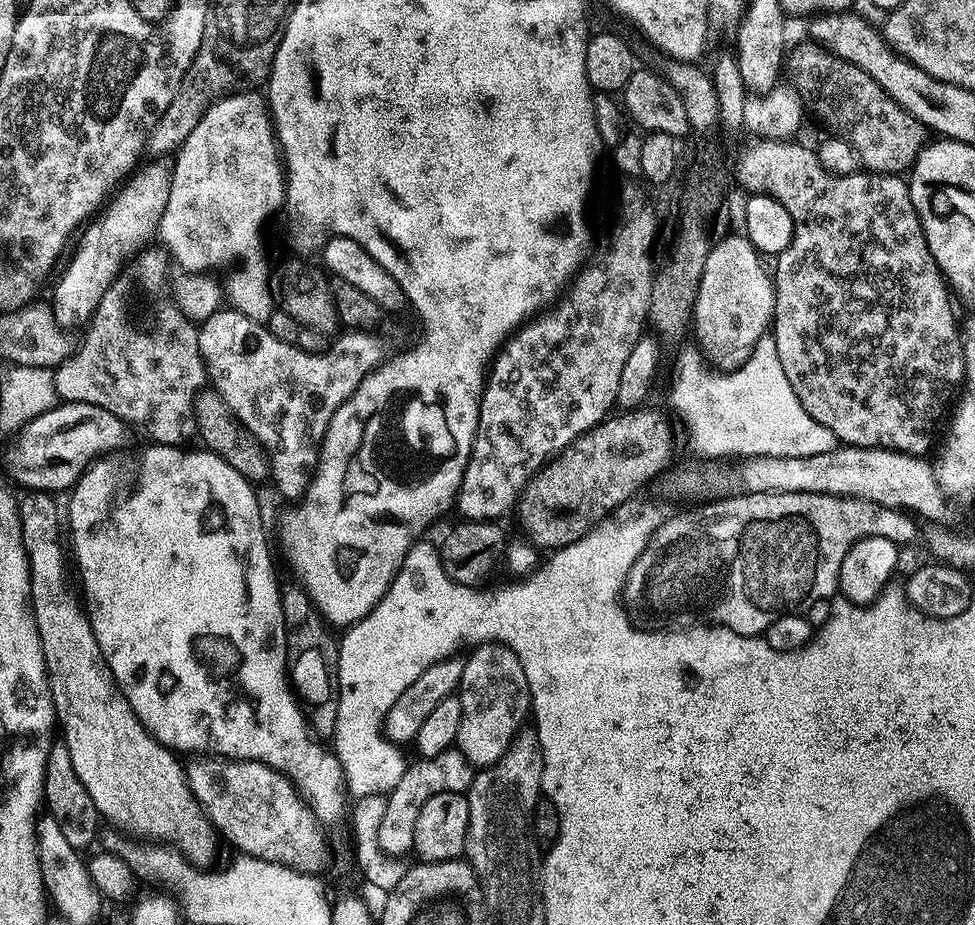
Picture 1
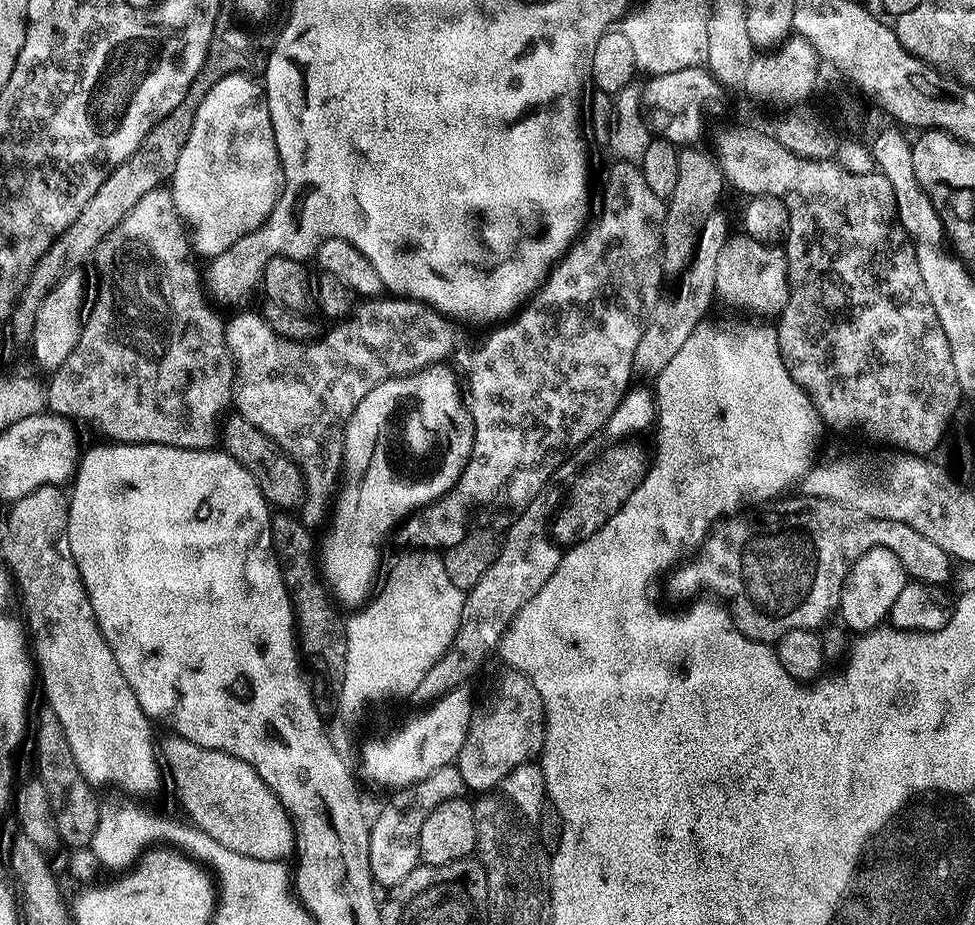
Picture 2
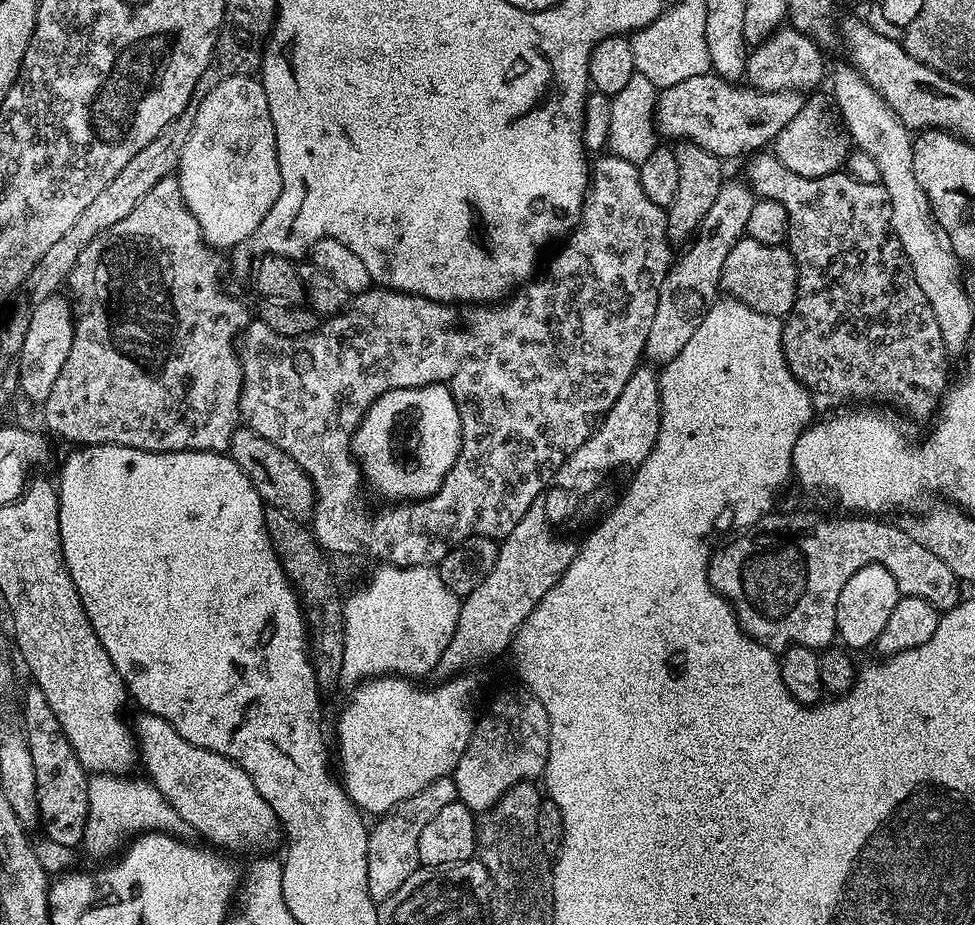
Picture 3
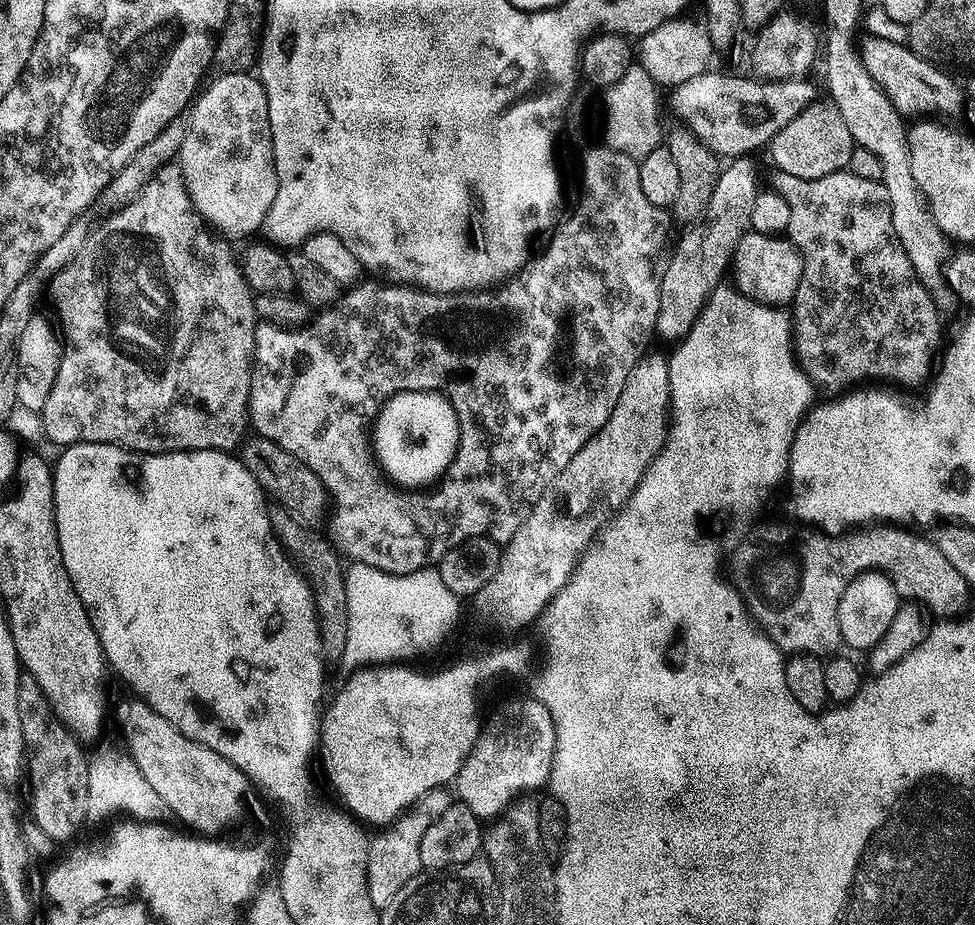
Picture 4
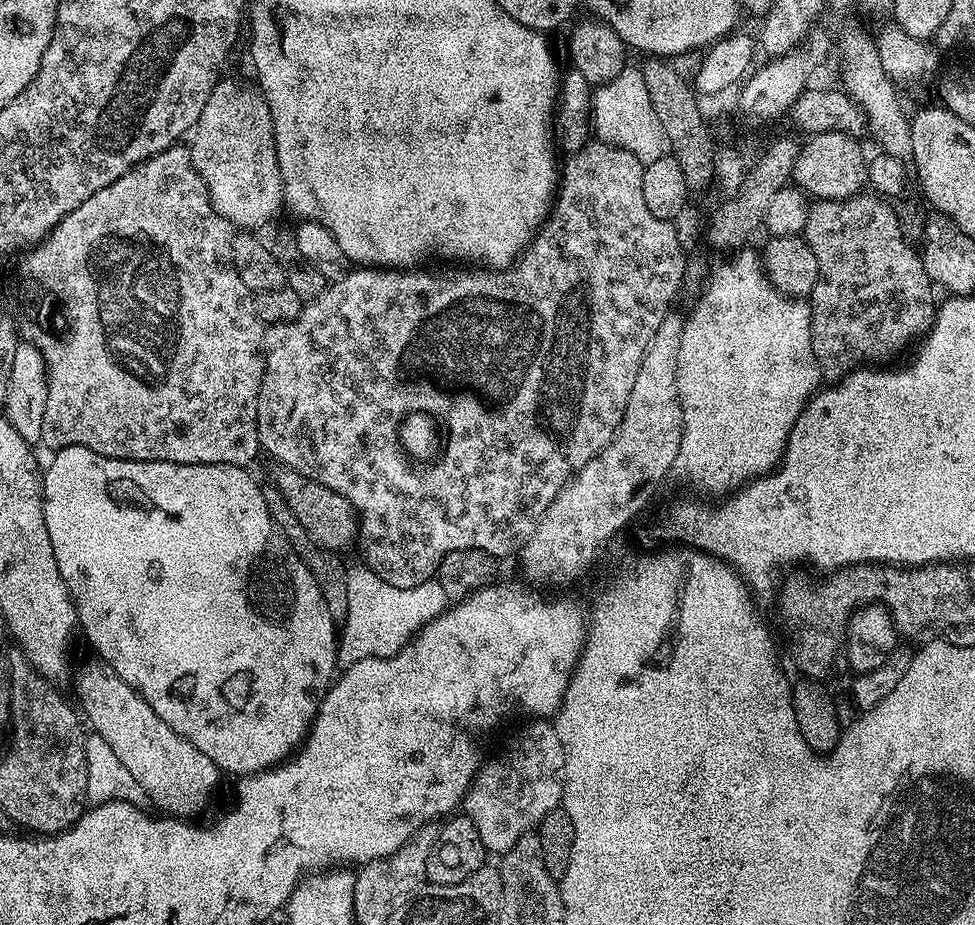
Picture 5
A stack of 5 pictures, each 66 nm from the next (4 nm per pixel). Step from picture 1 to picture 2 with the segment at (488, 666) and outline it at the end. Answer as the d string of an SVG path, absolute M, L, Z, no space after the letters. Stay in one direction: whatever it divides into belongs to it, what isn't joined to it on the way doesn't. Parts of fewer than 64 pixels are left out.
M515 666L503 669L488 684L488 689L481 694L472 706L472 717L465 732L465 741L461 750L455 757L454 763L460 769L462 782L465 789L473 793L483 794L494 788L500 780L519 764L527 763L531 758L539 757L541 748L544 747L544 703L534 690L534 682L524 672L519 672Z

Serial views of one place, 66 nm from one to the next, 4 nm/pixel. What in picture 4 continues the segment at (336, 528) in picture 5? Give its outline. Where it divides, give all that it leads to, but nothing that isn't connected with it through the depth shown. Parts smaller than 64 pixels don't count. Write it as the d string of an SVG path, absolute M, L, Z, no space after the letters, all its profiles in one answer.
M265 436L249 439L243 445L242 459L265 493L275 503L282 505L299 524L305 524L313 530L323 529L324 519L328 520L330 516L330 497L326 486L318 474L310 470L310 466L298 462L294 454L282 450L282 446L270 442Z

